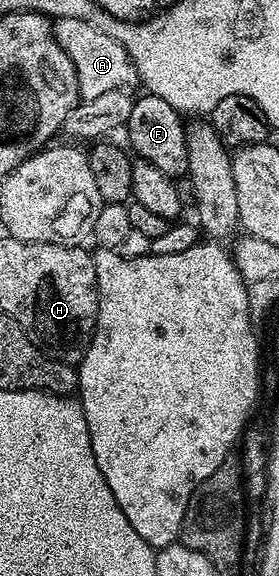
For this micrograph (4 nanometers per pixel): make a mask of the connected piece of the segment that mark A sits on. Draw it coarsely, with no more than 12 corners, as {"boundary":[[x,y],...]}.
{"boundary":[[60,16],[53,35],[77,70],[80,101],[136,83],[125,46]]}

